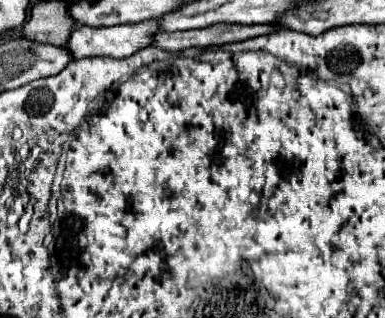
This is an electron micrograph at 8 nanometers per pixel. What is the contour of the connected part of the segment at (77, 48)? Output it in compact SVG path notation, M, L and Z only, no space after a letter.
M155 19L149 21L141 21L141 23L131 23L131 25L113 25L113 27L79 27L73 31L69 43L65 47L69 47L69 51L73 53L75 59L81 57L129 57L149 45L153 45L155 35L163 31L161 23Z

